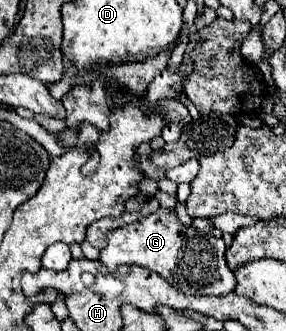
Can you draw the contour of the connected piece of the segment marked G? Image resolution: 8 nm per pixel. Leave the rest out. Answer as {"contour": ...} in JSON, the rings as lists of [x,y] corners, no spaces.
{"contour":[[[160,207],[142,221],[108,233],[108,247],[100,251],[100,261],[108,269],[120,265],[140,265],[162,275],[172,287],[188,295],[228,295],[236,287],[236,277],[224,259],[226,245],[220,237],[200,235],[178,221],[176,213]]]}

